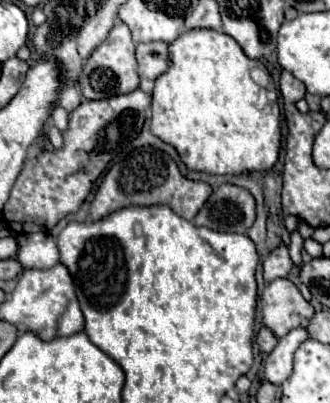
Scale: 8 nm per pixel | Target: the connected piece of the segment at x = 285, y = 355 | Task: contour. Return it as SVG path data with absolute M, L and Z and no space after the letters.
M298 327L278 341L278 345L266 357L266 363L264 363L264 375L270 383L280 385L292 375L292 355L300 347L300 343L306 341L308 337L310 337L308 329Z

